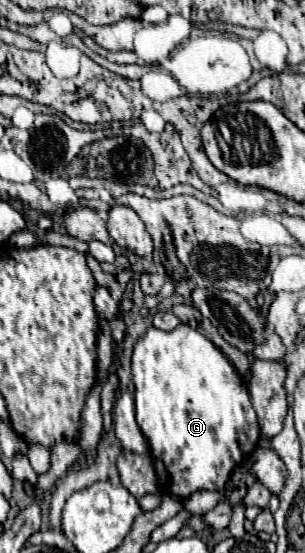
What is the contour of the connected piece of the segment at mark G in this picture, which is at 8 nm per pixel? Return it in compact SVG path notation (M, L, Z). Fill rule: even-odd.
M180 324L172 332L150 326L134 346L132 382L136 386L136 422L150 444L160 494L170 494L186 502L190 494L198 490L224 490L230 474L252 454L252 450L256 450L260 438L248 388L234 364L220 352L220 348L188 324Z

